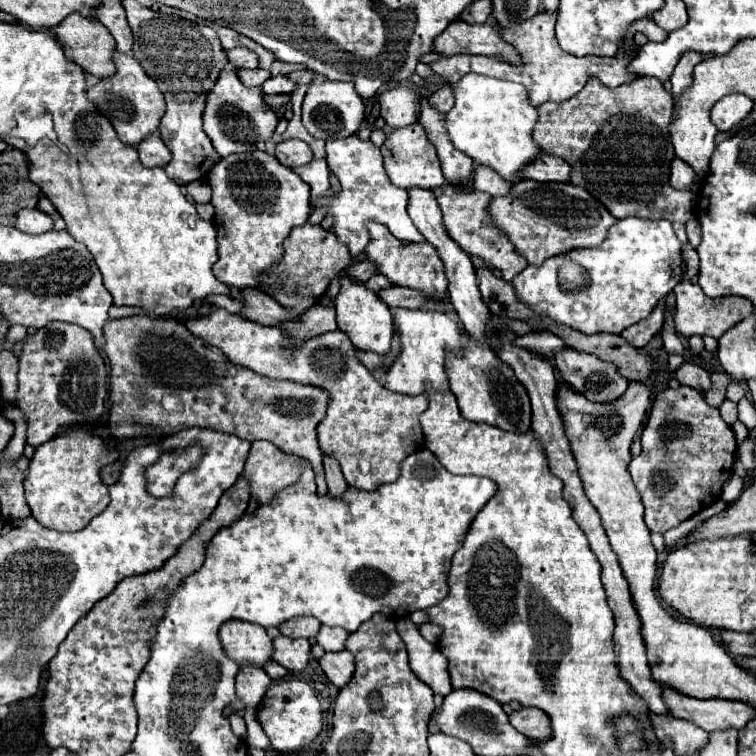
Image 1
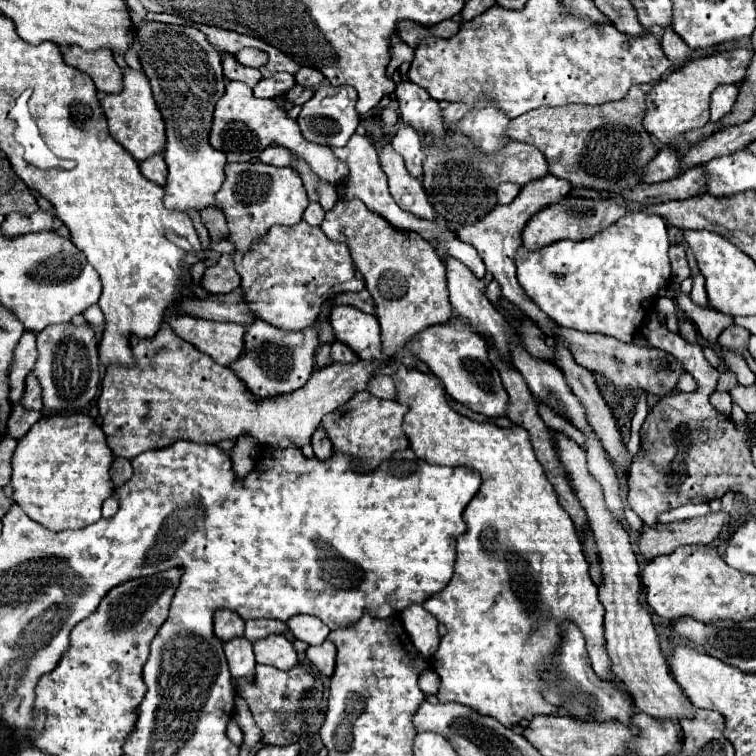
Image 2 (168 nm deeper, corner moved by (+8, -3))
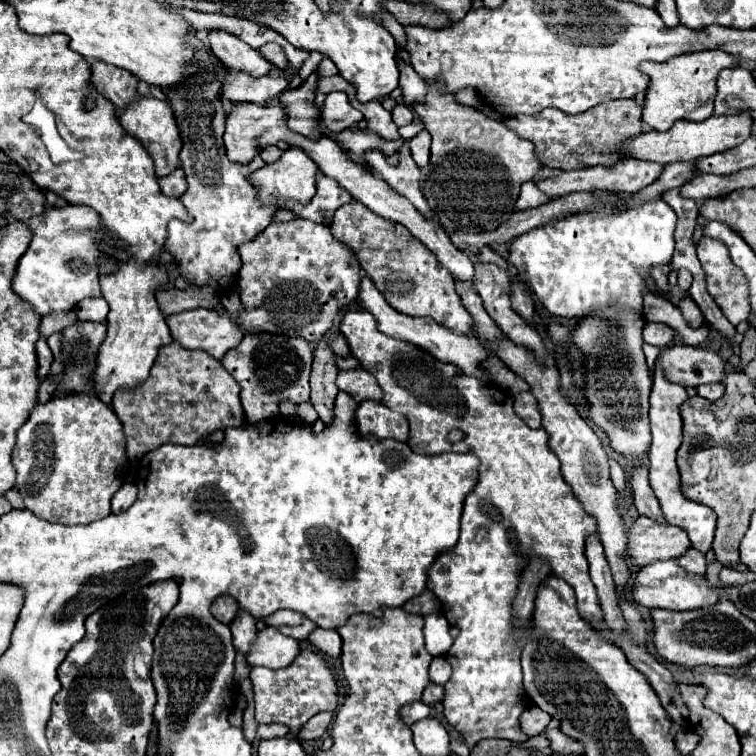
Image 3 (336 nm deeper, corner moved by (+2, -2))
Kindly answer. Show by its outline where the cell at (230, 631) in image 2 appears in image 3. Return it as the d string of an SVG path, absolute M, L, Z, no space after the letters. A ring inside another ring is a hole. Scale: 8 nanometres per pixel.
M219 595L219 597L215 597L213 603L211 603L211 613L213 613L213 617L215 617L217 621L225 623L225 625L229 625L229 623L235 619L237 609L239 609L237 601L235 601L233 597L227 597L227 595Z

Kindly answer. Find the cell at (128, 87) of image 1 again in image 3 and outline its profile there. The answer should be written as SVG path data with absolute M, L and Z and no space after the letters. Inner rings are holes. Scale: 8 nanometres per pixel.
M141 97L137 103L129 105L121 117L119 117L123 129L133 135L135 139L139 139L143 143L143 147L151 153L153 161L155 161L155 171L157 177L165 177L169 173L173 173L173 169L179 167L179 153L181 153L181 135L179 135L179 127L175 123L173 111L165 101L153 99L153 97Z

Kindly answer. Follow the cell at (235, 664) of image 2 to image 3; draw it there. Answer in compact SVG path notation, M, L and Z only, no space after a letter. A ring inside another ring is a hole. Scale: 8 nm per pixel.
M239 609L237 617L235 617L235 619L231 621L231 625L229 625L229 627L231 627L231 633L233 633L233 645L235 645L235 649L239 649L241 653L247 653L247 651L249 651L255 635L257 635L255 623L257 623L257 619L255 619L251 613Z

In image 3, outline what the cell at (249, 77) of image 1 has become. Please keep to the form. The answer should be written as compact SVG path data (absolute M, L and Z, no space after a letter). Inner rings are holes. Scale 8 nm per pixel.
M209 29L209 43L215 57L219 57L221 63L231 69L247 71L253 77L263 77L271 69L271 63L265 61L259 51L223 29Z

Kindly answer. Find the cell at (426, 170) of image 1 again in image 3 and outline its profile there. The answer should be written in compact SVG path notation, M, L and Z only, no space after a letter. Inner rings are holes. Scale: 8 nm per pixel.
M425 129L409 141L413 159L415 159L415 163L419 167L427 167L429 165L429 145L431 145L431 135Z

